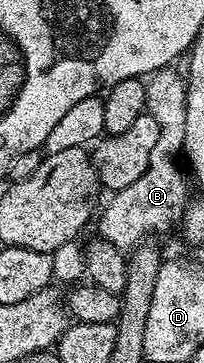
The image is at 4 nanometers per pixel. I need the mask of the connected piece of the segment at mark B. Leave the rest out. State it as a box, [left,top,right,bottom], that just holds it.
[96,68,188,252]

